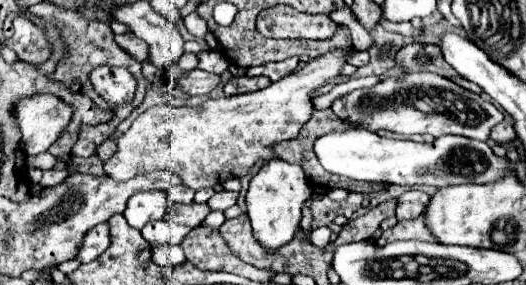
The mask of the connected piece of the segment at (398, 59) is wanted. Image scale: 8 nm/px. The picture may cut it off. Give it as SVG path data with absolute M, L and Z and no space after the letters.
M413 42L413 44L405 44L401 46L395 56L393 56L395 64L401 66L403 74L411 74L411 72L435 72L441 74L449 80L453 80L455 84L481 94L481 88L469 80L465 80L463 76L459 76L443 58L443 52L437 44L421 44L421 42Z

